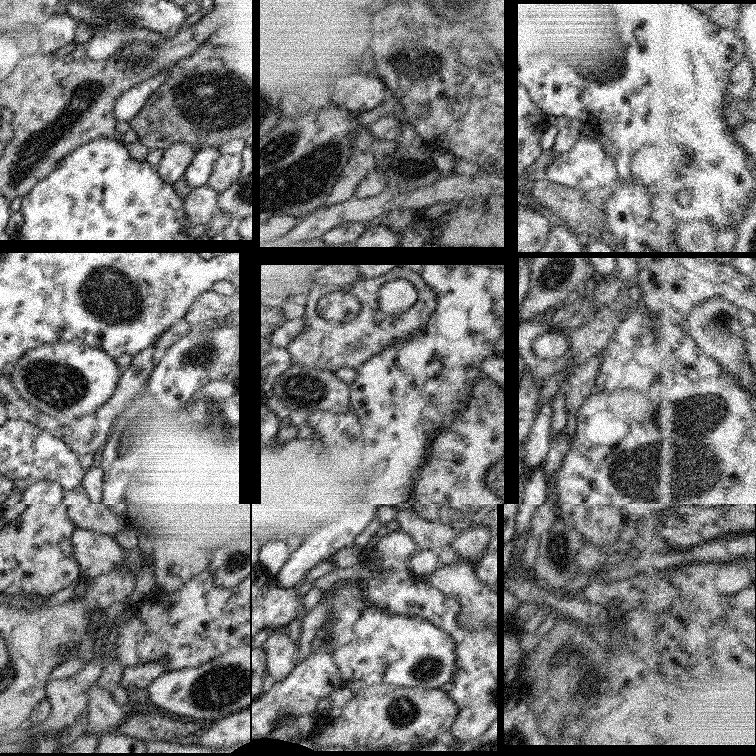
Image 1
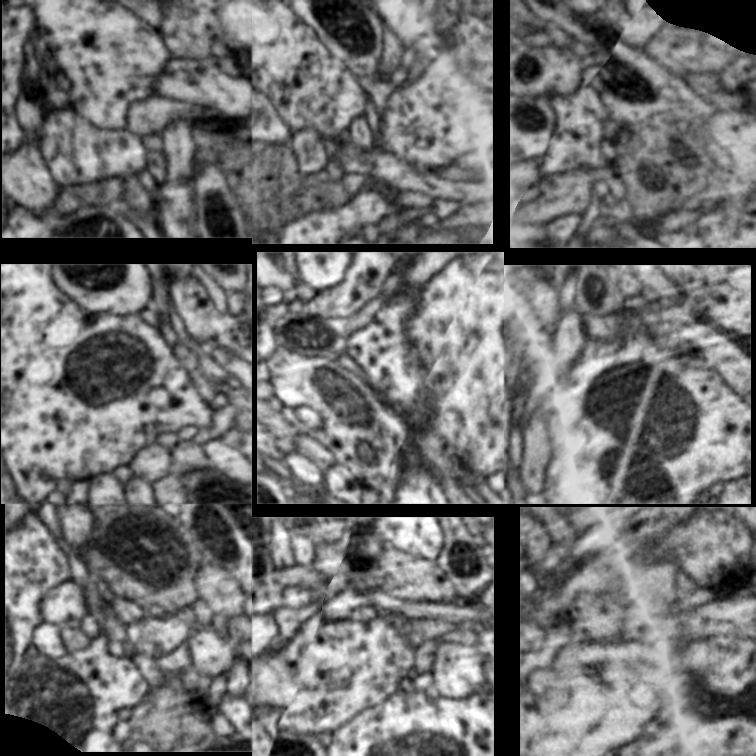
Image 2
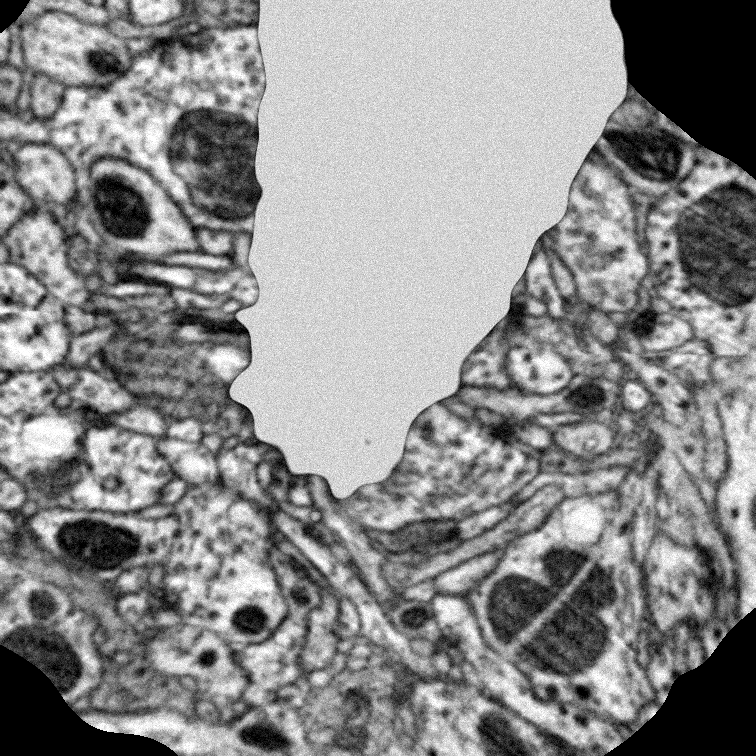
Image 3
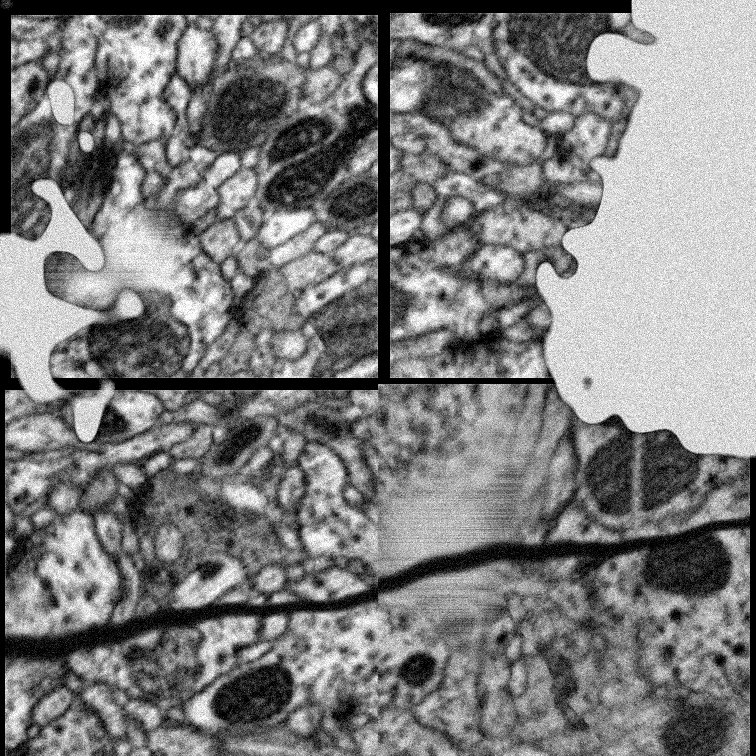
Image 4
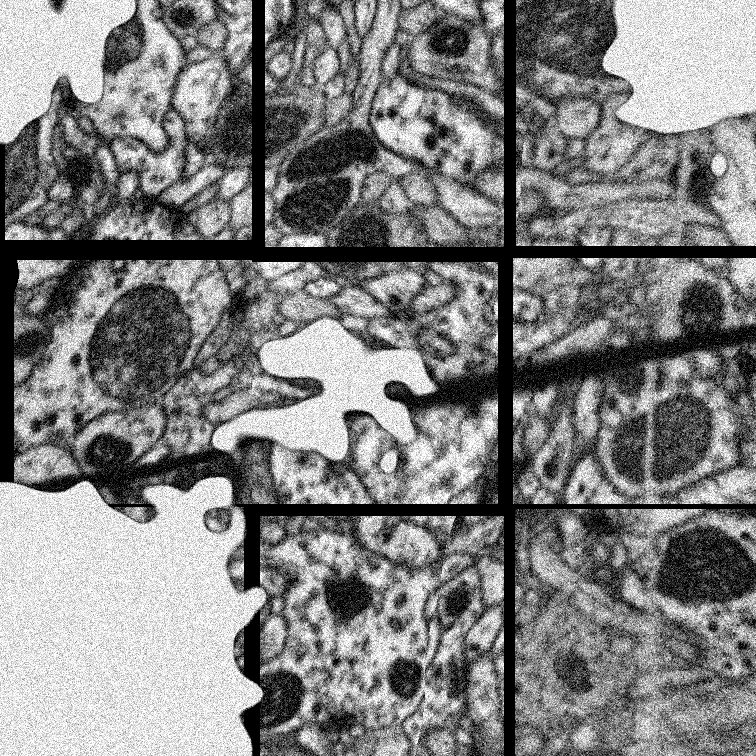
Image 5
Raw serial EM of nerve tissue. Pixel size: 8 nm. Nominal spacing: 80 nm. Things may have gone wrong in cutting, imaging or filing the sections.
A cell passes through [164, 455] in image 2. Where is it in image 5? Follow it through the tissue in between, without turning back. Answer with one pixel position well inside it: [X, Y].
[211, 219]

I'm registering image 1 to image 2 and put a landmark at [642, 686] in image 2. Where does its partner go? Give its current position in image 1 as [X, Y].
[734, 201]

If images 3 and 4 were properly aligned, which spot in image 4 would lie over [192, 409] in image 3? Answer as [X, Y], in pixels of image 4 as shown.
[252, 561]

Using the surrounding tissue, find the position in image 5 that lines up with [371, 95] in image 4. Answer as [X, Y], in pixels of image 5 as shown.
[372, 126]

